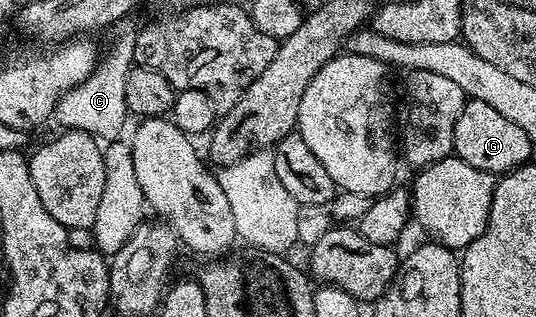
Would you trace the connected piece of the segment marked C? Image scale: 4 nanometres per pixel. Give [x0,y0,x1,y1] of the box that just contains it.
[52,33,134,142]

